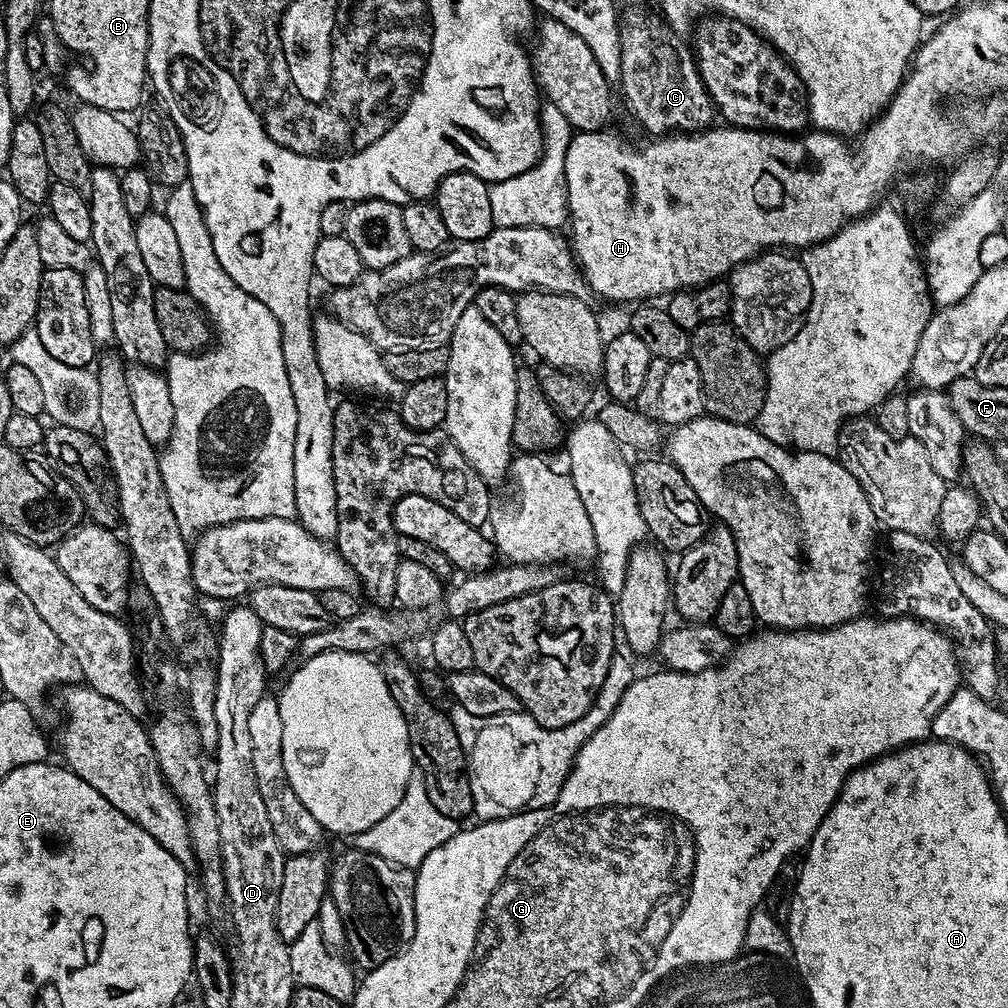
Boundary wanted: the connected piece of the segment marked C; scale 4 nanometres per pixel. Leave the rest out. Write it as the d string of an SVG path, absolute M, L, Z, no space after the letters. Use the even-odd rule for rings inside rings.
M630 8L623 11L620 25L620 63L619 87L639 124L650 132L649 135L691 134L705 131L711 127L716 116L715 105L709 97L705 84L701 80L700 70L696 65L693 51L676 36L677 33L663 22L657 13L650 13L642 8Z

